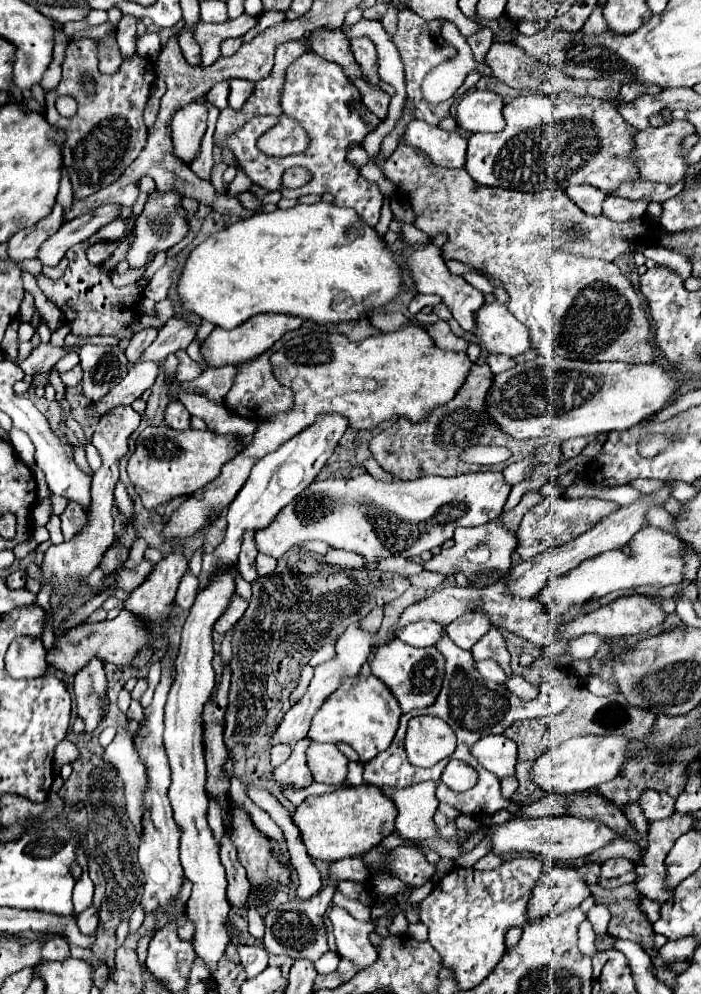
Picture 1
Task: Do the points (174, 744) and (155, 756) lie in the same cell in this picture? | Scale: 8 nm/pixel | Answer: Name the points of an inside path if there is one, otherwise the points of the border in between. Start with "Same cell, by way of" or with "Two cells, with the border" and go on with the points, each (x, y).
Two cells, with the border (170, 690), (164, 707), (163, 744), (172, 772), (172, 784), (170, 785), (168, 795), (173, 808)

